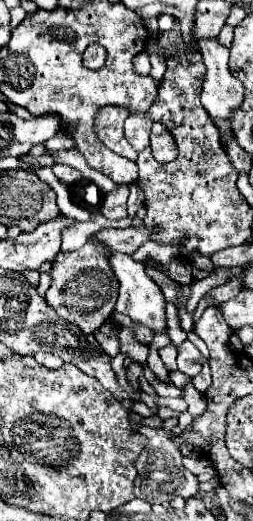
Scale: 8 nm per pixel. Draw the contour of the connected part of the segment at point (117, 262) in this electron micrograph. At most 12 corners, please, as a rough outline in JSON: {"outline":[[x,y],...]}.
{"outline":[[111,251],[115,309],[153,333],[165,329],[165,297],[143,263]]}

